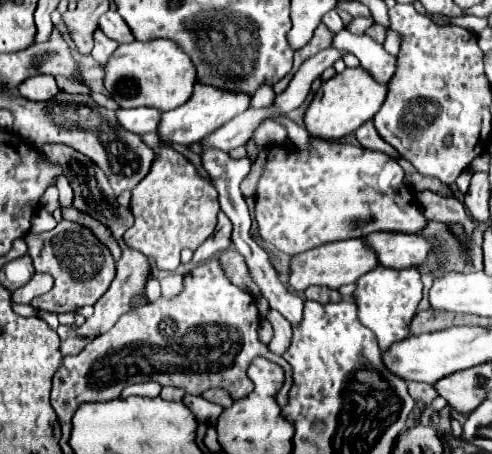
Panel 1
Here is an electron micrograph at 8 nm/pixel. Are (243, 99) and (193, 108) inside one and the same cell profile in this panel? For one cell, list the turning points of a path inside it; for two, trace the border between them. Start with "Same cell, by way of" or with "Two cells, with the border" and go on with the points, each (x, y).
Same cell, by way of (218, 107)

